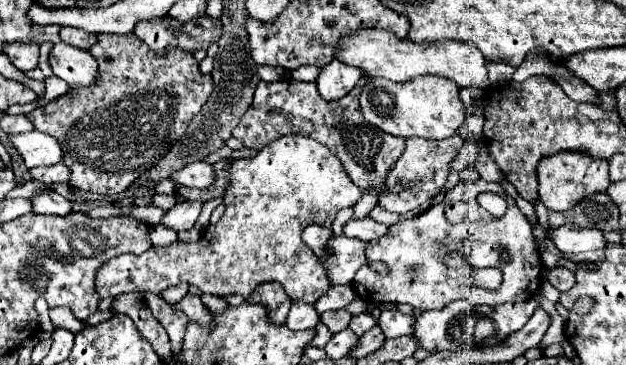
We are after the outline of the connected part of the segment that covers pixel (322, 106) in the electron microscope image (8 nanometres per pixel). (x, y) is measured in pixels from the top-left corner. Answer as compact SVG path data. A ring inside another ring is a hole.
M292 77L274 83L260 81L256 85L252 105L242 115L240 123L234 127L232 137L240 139L246 149L262 149L264 145L282 135L312 137L318 143L326 145L342 161L346 173L360 189L376 187L382 193L386 191L386 173L392 169L392 165L404 151L404 139L392 137L364 121L358 105L364 83L366 81L360 79L358 85L340 101L324 101L314 83L296 81Z

